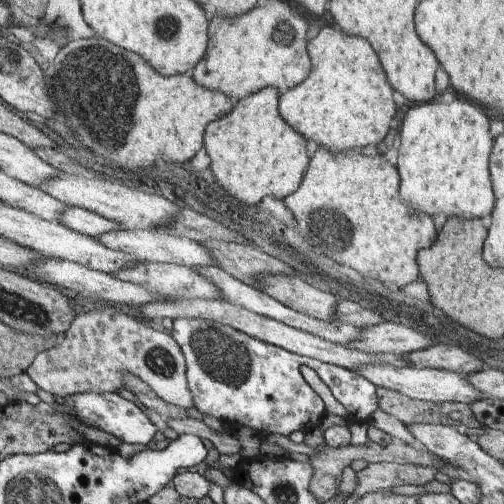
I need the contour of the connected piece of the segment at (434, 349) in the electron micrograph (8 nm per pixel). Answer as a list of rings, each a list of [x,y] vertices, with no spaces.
[[[434,344],[431,347],[410,353],[406,358],[413,367],[446,370],[464,376],[486,368],[474,354],[458,348],[458,346],[437,346]]]

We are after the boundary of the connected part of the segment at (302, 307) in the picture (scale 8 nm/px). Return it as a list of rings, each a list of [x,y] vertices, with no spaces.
[[[282,274],[258,276],[258,286],[268,296],[272,296],[291,310],[324,321],[337,320],[336,311],[339,304],[333,291],[312,288],[310,284],[297,279],[296,276]]]

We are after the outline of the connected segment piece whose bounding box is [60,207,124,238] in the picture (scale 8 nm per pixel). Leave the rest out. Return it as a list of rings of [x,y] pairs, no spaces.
[[[79,207],[66,208],[60,216],[60,223],[74,232],[95,238],[107,235],[108,232],[124,230],[124,226],[116,224],[114,220],[108,220],[99,213]]]

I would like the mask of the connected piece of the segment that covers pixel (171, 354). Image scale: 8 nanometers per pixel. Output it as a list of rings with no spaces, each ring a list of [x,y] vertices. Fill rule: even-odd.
[[[99,303],[96,312],[82,312],[76,316],[76,321],[65,335],[60,344],[39,353],[25,371],[40,389],[62,398],[84,392],[115,392],[117,389],[125,388],[122,378],[124,372],[130,372],[132,376],[148,384],[162,400],[182,409],[192,408],[194,396],[188,385],[186,358],[171,334],[154,330],[146,322],[116,309],[113,304]]]

